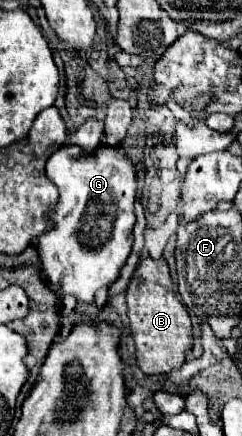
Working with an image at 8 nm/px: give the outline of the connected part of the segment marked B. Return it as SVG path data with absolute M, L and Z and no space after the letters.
M143 255L133 279L127 289L127 317L129 317L129 329L135 339L137 347L137 363L145 375L167 375L173 369L179 369L187 361L187 353L193 349L193 329L191 329L191 319L189 313L185 311L183 303L177 299L173 291L173 281L169 275L169 267L165 259L151 259L149 255Z

